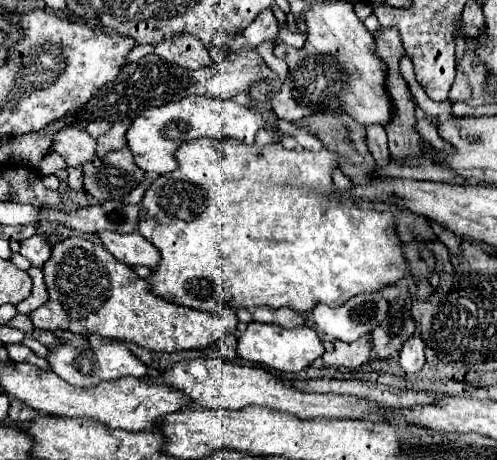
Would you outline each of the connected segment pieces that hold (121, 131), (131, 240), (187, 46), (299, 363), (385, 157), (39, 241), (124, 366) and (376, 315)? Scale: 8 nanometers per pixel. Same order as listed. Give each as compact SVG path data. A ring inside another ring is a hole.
M123 122L113 124L111 130L97 140L97 154L99 154L99 156L105 156L107 152L113 152L113 150L117 150L117 148L125 148L125 146L127 146L127 140L125 140L127 128L129 128L129 126L123 124Z
M99 232L103 246L119 258L119 262L135 268L147 266L155 268L159 264L159 250L147 242L139 232L133 234L117 234L117 232Z
M181 36L179 40L165 40L163 44L157 44L157 46L135 46L131 54L127 56L127 64L147 54L157 54L163 60L173 62L181 68L189 68L189 70L199 70L213 64L209 50L203 46L201 40L193 36Z
M251 322L247 326L247 330L241 334L239 344L237 344L237 354L241 358L259 362L259 365L278 372L301 372L315 358L323 356L323 352L325 352L325 348L323 348L319 336L309 326L297 326L297 328L285 330L285 328L279 328L277 324Z
M369 128L367 130L367 146L377 162L377 166L389 164L389 148L387 148L387 134L385 128Z
M31 236L29 240L21 242L19 254L25 256L33 266L43 266L51 254L51 246L45 236Z
M121 342L103 344L95 350L91 350L91 348L79 350L73 344L63 344L51 350L47 362L51 364L51 368L57 376L61 376L63 380L67 380L69 384L79 386L79 388L93 388L93 386L99 386L99 382L117 380L121 376L143 378L147 374L147 366L131 350L127 350L127 346L123 346Z
M379 292L359 294L337 308L317 304L313 308L313 320L317 330L325 336L353 342L365 334L371 334L387 318L387 310L389 304Z

